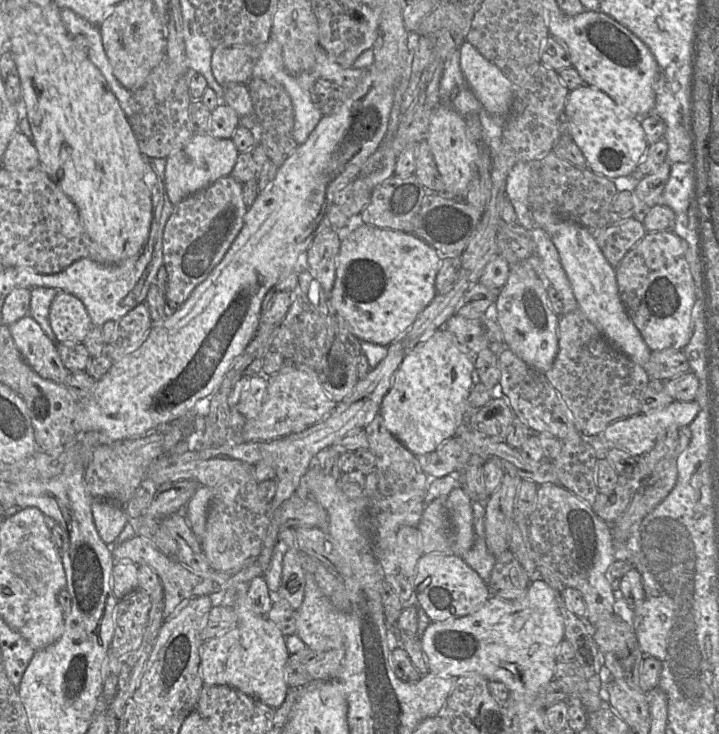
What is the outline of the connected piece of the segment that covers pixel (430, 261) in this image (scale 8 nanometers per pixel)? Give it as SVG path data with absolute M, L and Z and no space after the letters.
M363 224L346 235L341 243L330 307L334 314L346 321L349 330L360 341L389 346L414 323L437 295L435 281L443 257L414 233Z

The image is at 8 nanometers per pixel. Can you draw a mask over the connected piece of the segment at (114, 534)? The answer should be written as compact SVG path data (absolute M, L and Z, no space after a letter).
M93 499L91 512L100 538L107 545L114 545L129 522L125 506L106 499Z

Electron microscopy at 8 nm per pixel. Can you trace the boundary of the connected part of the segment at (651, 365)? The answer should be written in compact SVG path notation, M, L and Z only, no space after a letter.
M665 349L651 352L645 371L650 379L668 380L689 370L683 349Z

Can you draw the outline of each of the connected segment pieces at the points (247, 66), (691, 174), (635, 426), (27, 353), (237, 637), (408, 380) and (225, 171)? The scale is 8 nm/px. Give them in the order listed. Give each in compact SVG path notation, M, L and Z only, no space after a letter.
M233 46L213 49L211 68L221 86L233 83L248 84L261 47Z
M693 162L670 163L669 178L658 203L670 207L675 220L672 231L688 245L686 253L689 261L690 249L697 249L697 201L695 192L695 168Z
M673 401L666 407L651 413L638 413L636 415L618 420L610 424L602 433L608 446L623 449L634 456L641 456L649 452L657 443L663 433L671 426L689 426L699 412L697 401Z
M29 315L9 326L14 343L25 362L44 379L65 383L70 371L59 353L59 344L42 331Z
M248 592L239 596L233 609L238 617L237 626L202 644L200 658L203 682L205 685L231 686L277 709L290 689L285 679L285 666L290 656L286 637L266 616L251 610Z
M445 327L434 330L408 351L393 377L379 409L387 430L414 455L435 451L459 432L468 412L468 398L475 378L475 355Z
M209 133L194 134L186 145L166 158L165 188L171 203L175 206L218 179L231 175L239 154L232 138L217 139Z

